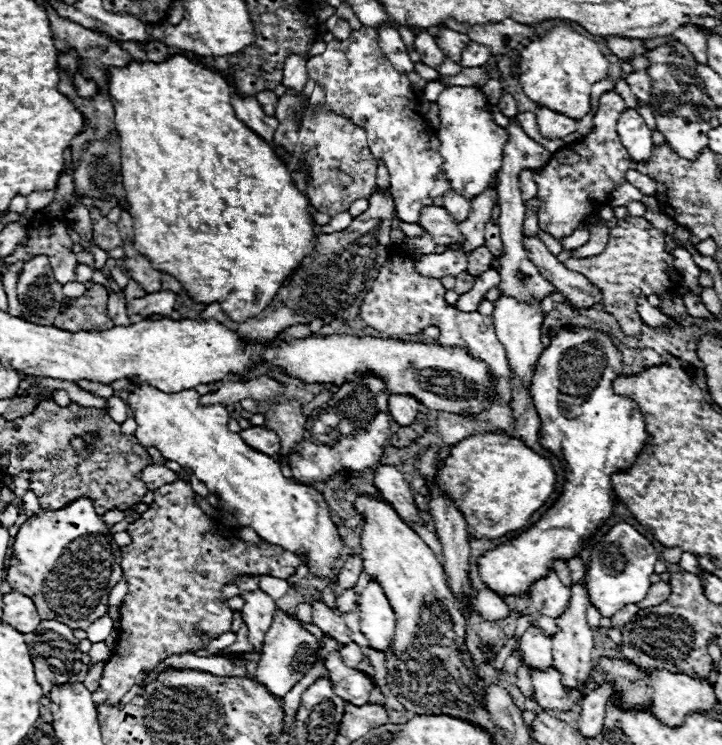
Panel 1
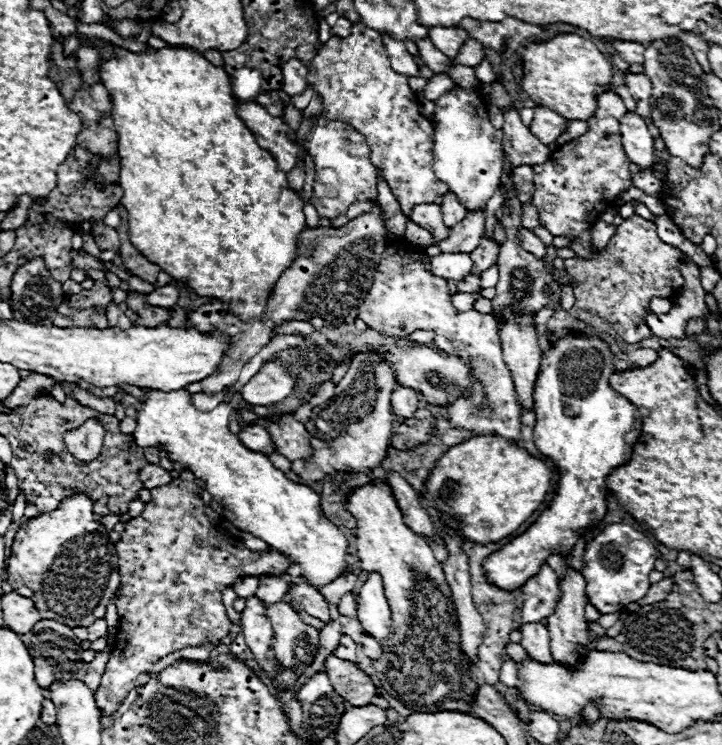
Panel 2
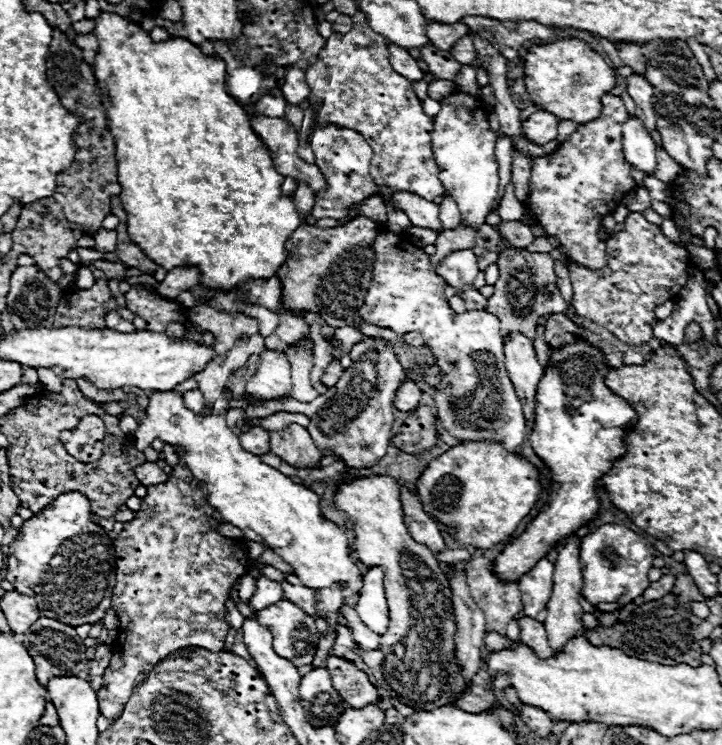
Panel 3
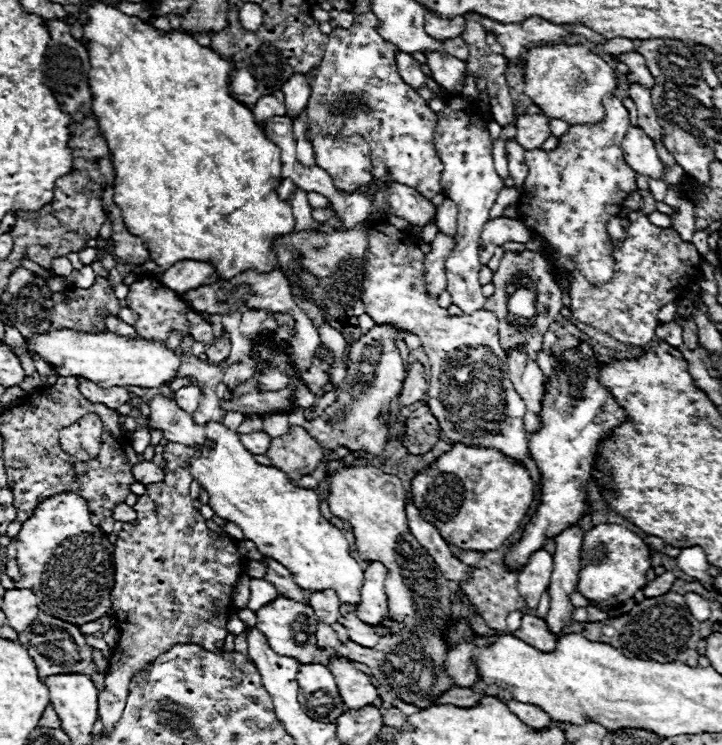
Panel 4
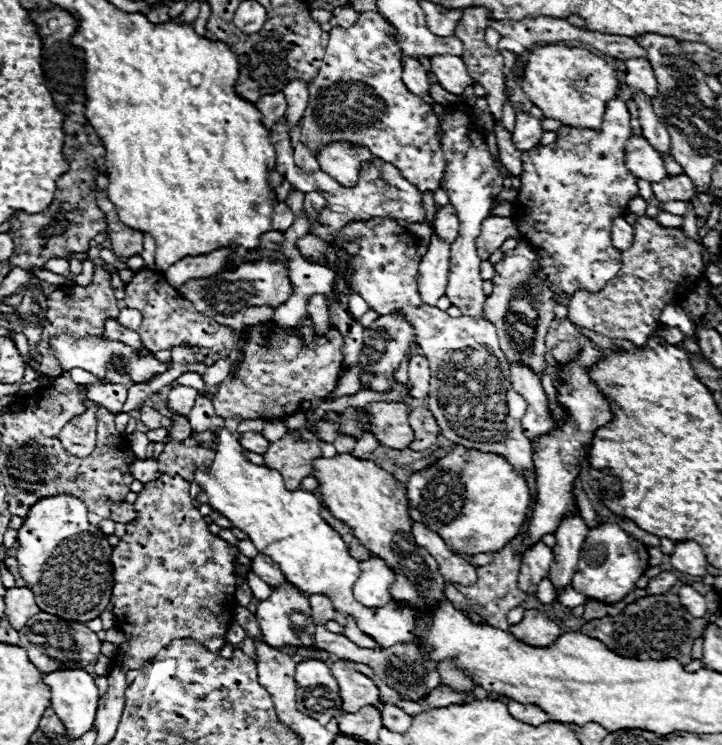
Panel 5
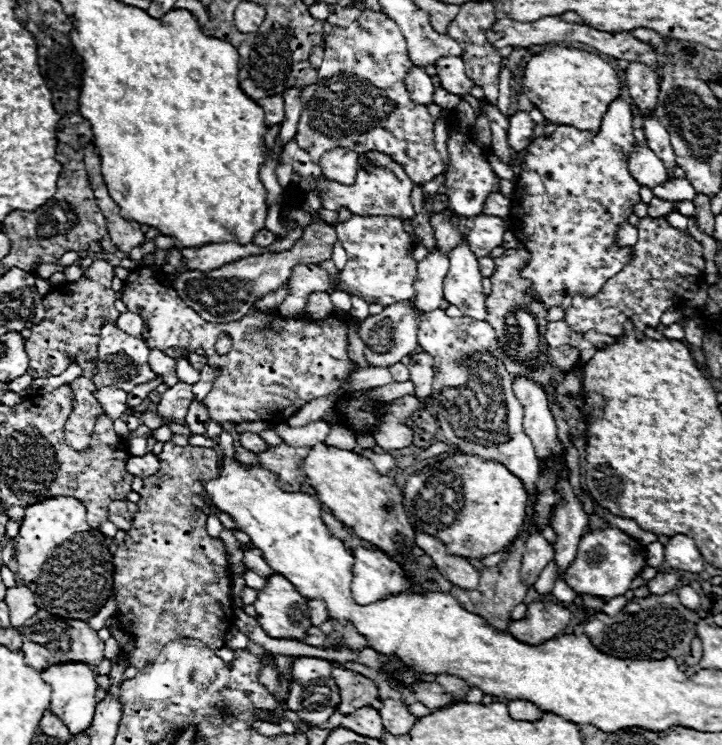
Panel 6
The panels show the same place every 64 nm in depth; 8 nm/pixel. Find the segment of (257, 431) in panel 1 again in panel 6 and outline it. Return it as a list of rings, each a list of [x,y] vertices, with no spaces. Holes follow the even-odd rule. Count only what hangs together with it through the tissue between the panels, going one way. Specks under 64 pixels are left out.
[[[250,432],[240,434],[240,444],[242,444],[248,452],[254,452],[254,454],[260,454],[260,452],[264,452],[264,450],[268,448],[266,442],[264,442],[258,434],[250,434]]]

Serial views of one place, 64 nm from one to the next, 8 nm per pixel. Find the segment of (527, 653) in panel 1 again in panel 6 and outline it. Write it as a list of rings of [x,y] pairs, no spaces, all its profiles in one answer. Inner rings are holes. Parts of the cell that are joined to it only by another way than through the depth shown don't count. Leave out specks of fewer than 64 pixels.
[[[550,600],[528,604],[526,618],[512,620],[508,626],[508,632],[516,640],[526,642],[526,644],[540,644],[562,634],[564,628],[572,620],[572,612],[566,606],[556,604],[556,614],[552,614],[548,608],[548,602]]]

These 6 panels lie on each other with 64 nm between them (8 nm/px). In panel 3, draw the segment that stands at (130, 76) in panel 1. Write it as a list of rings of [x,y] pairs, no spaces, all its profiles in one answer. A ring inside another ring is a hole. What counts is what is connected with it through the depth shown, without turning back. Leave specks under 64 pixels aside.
[[[100,12],[98,18],[94,18],[94,22],[96,26],[90,32],[98,40],[98,54],[94,58],[94,78],[100,90],[104,90],[104,112],[108,118],[108,130],[112,132],[116,144],[118,184],[122,188],[118,198],[126,210],[126,224],[130,238],[146,252],[146,256],[152,262],[156,262],[166,270],[182,264],[198,266],[202,270],[200,282],[206,288],[232,290],[236,284],[248,278],[270,278],[272,274],[276,274],[282,262],[286,260],[284,242],[288,240],[292,230],[296,230],[302,224],[302,220],[296,214],[292,198],[280,196],[280,186],[284,182],[284,176],[276,172],[270,150],[264,146],[258,134],[254,134],[246,110],[226,90],[226,62],[222,58],[202,54],[202,50],[196,44],[188,42],[186,38],[168,38],[164,42],[154,42],[150,32],[146,32],[140,24],[114,12]],[[248,306],[246,308],[246,314],[250,314],[250,316],[256,316],[258,318],[258,324],[260,324],[260,332],[262,332],[262,336],[266,338],[266,336],[270,336],[274,330],[276,330],[276,326],[278,326],[278,316],[274,314],[274,312],[270,312],[270,310],[266,310],[264,306]]]

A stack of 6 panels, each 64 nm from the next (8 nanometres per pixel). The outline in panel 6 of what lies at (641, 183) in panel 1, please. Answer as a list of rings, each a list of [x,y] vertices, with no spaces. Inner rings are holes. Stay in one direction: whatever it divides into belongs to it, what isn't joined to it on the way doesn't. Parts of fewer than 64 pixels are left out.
[[[674,178],[674,180],[668,180],[666,184],[662,186],[656,186],[656,190],[652,190],[654,196],[662,198],[662,200],[694,200],[696,198],[696,190],[694,186],[686,180],[686,178]]]

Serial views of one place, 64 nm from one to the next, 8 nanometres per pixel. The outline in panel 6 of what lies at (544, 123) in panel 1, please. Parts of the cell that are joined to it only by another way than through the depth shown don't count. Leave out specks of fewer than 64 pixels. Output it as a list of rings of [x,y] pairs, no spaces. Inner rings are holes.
[[[516,112],[510,116],[510,126],[508,126],[508,146],[512,152],[520,152],[530,144],[530,134],[532,134],[534,122],[528,116],[528,112]]]

